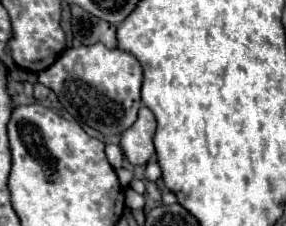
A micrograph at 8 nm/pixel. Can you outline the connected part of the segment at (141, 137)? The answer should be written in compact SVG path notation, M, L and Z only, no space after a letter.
M139 109L137 121L121 135L121 149L131 165L145 165L149 157L155 153L153 135L157 129L155 115L147 109Z

